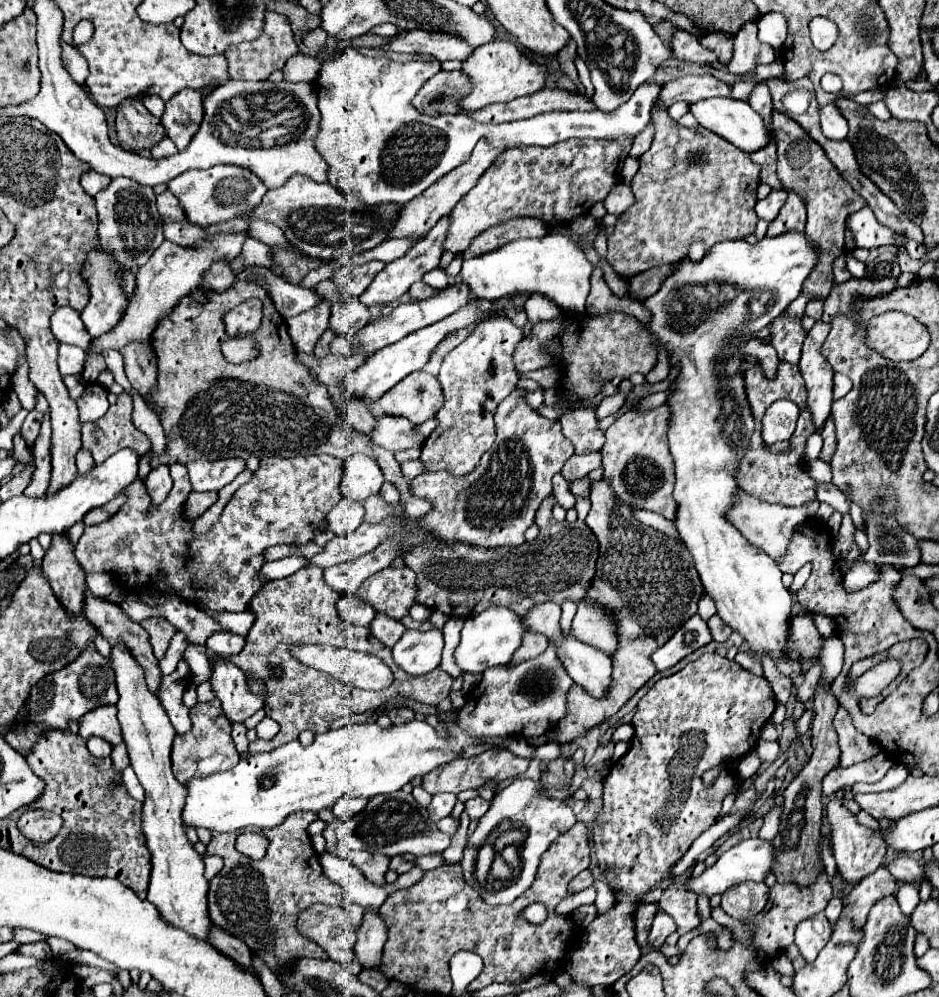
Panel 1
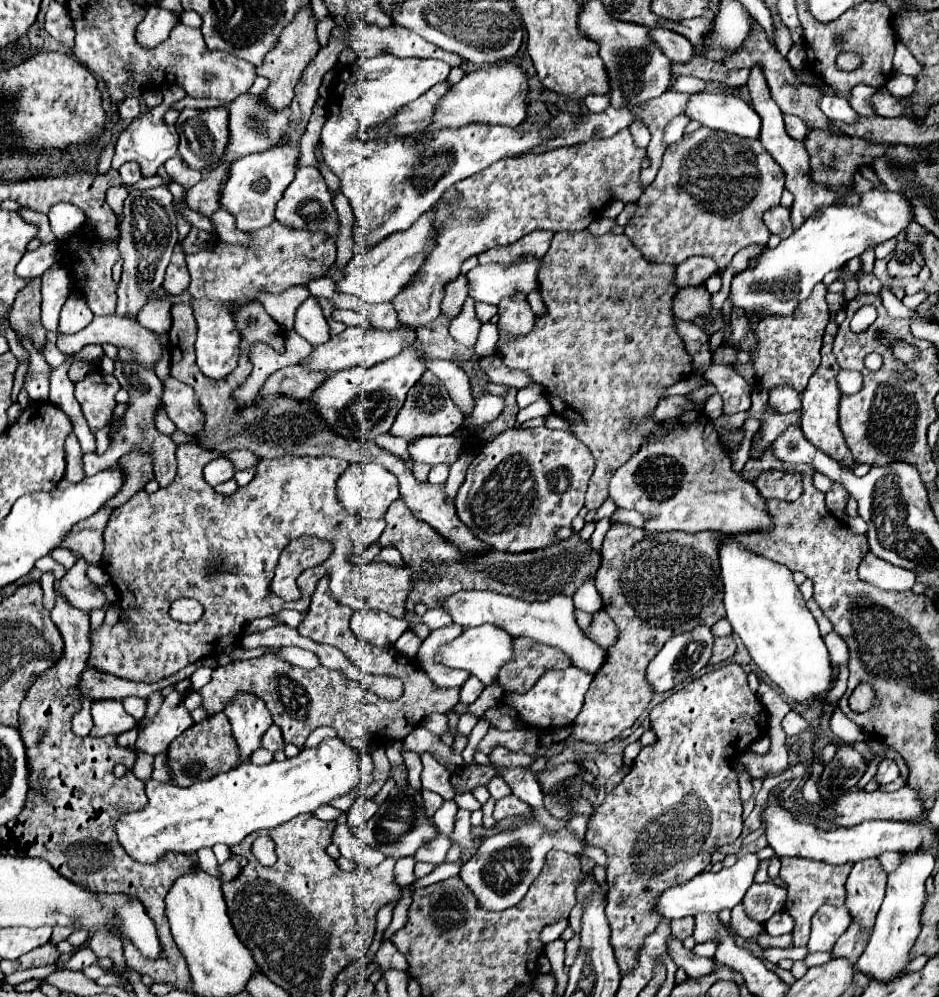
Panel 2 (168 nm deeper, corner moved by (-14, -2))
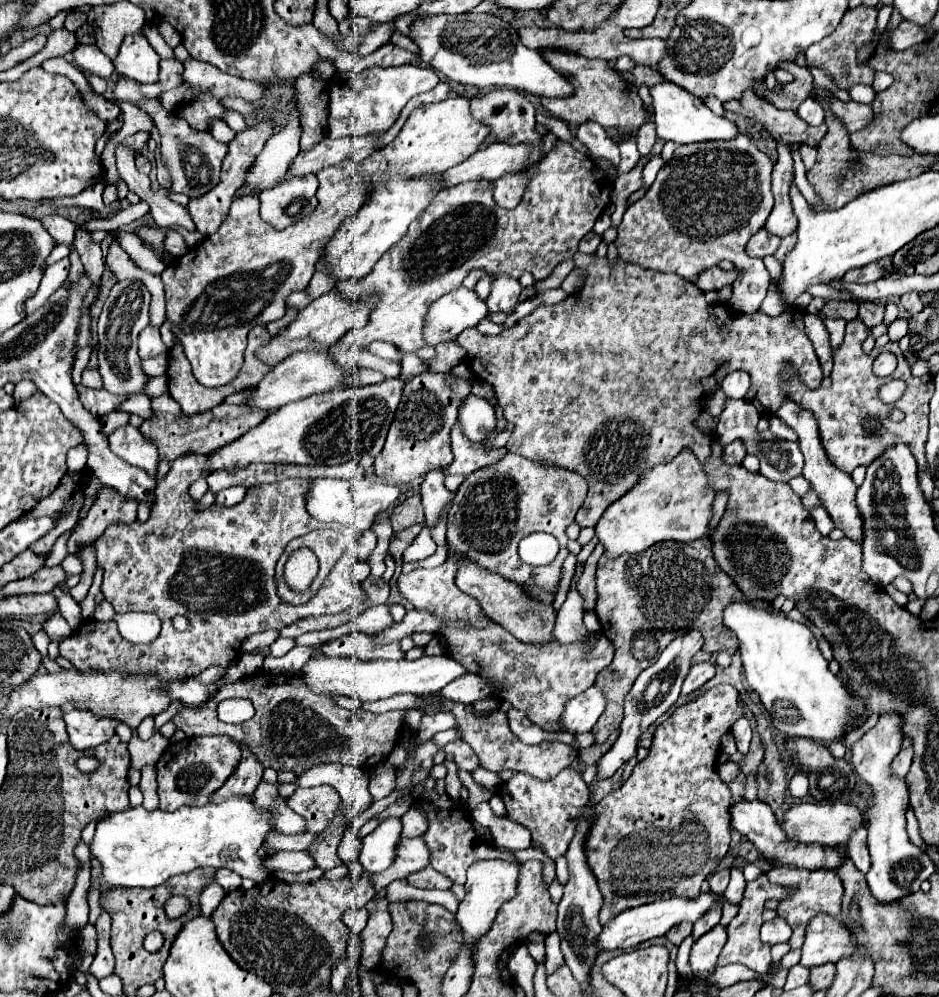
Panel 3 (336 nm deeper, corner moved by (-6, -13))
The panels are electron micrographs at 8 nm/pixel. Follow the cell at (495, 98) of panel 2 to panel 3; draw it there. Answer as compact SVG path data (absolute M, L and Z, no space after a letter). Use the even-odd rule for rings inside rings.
M458 95L456 99L444 99L414 109L400 135L358 165L340 163L320 171L320 203L316 211L284 231L276 231L270 223L260 219L258 195L232 201L222 227L196 247L188 249L186 255L176 257L162 273L166 321L170 321L174 337L182 343L196 381L204 387L222 387L238 375L248 331L256 325L266 325L284 317L286 295L308 287L324 243L328 243L344 219L356 215L366 203L366 197L380 185L382 175L416 179L444 173L468 159L486 135L488 127L470 115L470 101Z

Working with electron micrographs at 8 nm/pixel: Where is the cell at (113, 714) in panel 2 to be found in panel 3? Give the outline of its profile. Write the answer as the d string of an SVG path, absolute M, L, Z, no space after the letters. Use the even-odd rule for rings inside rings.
M76 709L64 713L64 723L70 735L70 743L78 751L106 743L114 735L114 729L118 725L118 721L114 719L98 719L86 711L76 711Z

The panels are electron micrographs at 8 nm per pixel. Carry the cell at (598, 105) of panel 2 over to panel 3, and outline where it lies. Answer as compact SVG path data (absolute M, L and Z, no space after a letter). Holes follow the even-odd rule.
M596 123L580 125L578 133L576 133L576 139L590 151L592 159L608 159L614 167L620 161L616 143L612 143L608 139L608 135L604 133L604 129L600 125L596 125Z

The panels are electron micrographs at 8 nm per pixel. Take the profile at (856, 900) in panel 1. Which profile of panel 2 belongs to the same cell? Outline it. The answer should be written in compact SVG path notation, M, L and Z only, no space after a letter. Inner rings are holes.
M852 922L848 926L848 930L838 938L834 950L832 950L832 956L842 956L842 958L848 958L852 964L856 964L856 960L860 958L860 954L864 952L866 948L866 942L868 942L870 934L864 932L864 928L860 928L860 924Z

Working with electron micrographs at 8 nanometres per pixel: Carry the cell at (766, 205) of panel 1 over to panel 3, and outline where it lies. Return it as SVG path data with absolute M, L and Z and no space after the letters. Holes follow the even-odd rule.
M760 229L746 243L746 253L752 255L752 257L766 257L766 255L774 255L778 245L780 245L780 237L770 235L766 229Z

